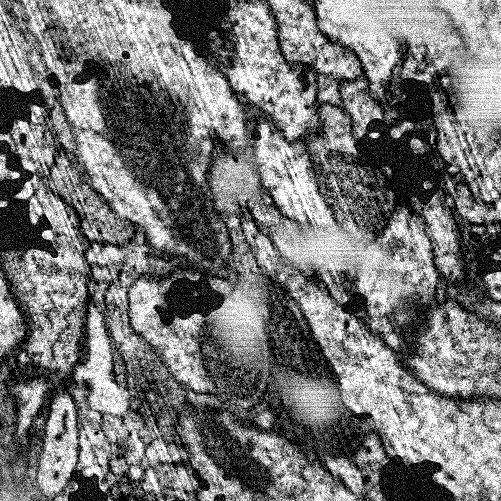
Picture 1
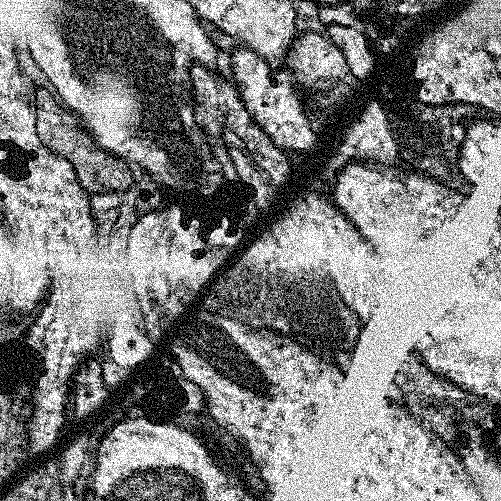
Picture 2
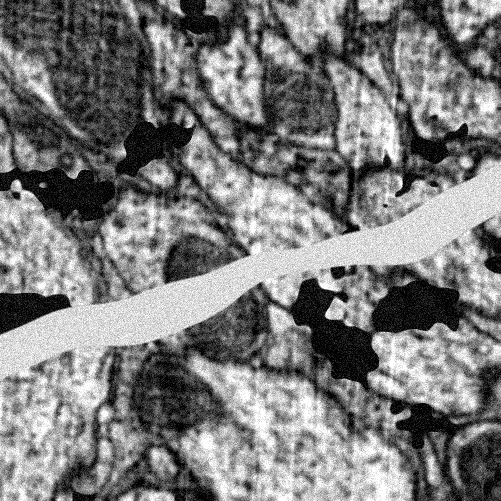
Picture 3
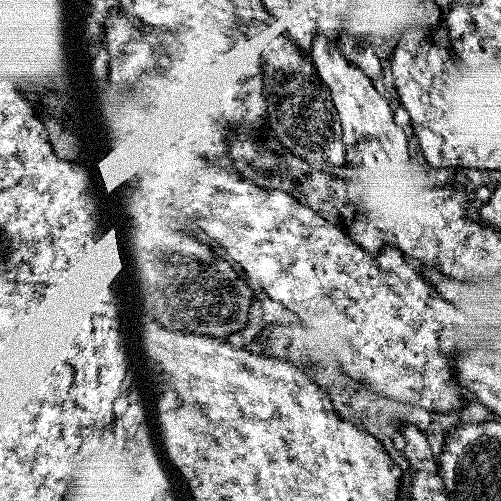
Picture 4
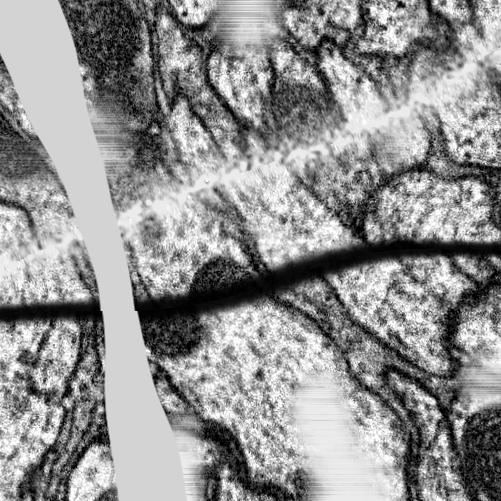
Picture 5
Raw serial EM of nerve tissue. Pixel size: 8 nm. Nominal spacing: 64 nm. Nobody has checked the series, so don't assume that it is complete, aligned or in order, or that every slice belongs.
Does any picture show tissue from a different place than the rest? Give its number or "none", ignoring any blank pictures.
none

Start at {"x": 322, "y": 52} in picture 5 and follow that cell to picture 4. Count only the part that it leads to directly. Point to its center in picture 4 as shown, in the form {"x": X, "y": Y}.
{"x": 376, "y": 145}

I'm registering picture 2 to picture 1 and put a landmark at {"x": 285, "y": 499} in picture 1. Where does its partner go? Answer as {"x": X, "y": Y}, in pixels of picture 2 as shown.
{"x": 299, "y": 411}

